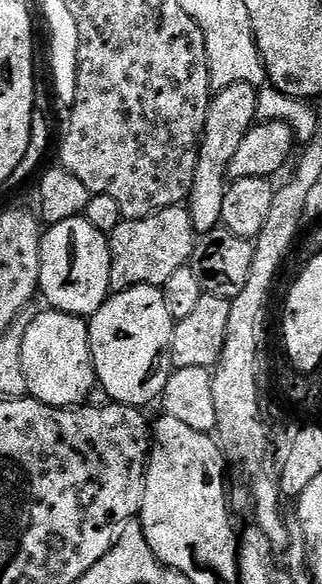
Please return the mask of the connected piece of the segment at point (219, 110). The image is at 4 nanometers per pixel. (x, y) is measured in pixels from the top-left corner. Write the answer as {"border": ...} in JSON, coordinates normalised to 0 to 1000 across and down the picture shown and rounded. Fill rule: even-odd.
{"border":[[[717,144],[714,149],[686,151],[668,159],[634,217],[634,238],[621,241],[621,276],[584,341],[593,377],[618,399],[661,397],[686,385],[689,349],[711,313],[708,286],[739,264],[739,250],[752,250],[752,236],[764,236],[798,204],[795,158],[798,152],[780,144]]]}

